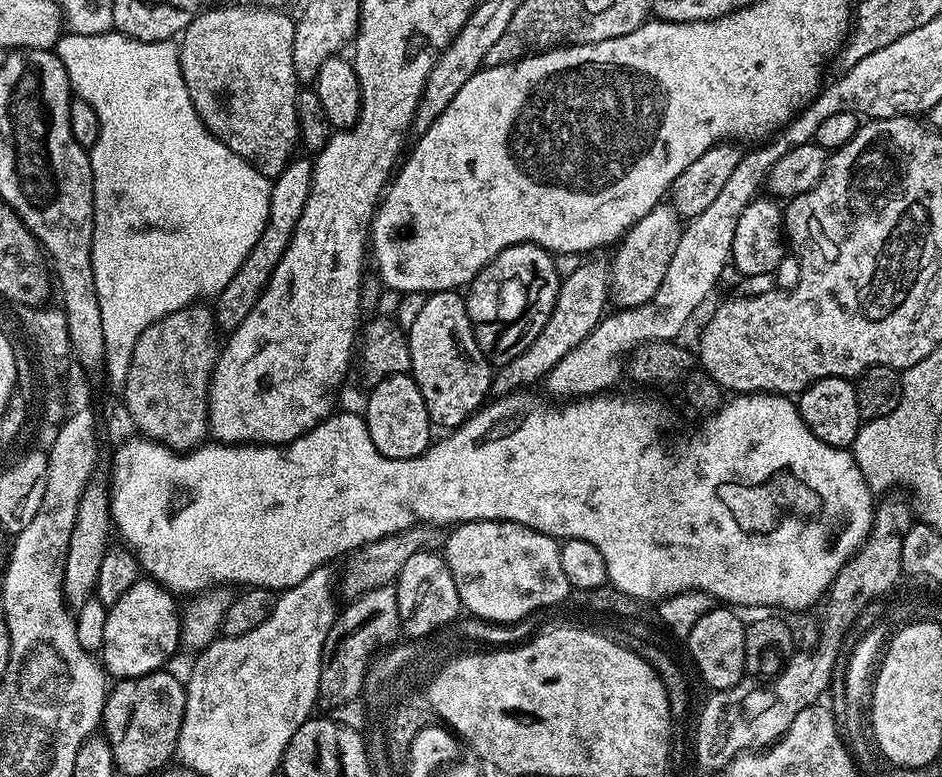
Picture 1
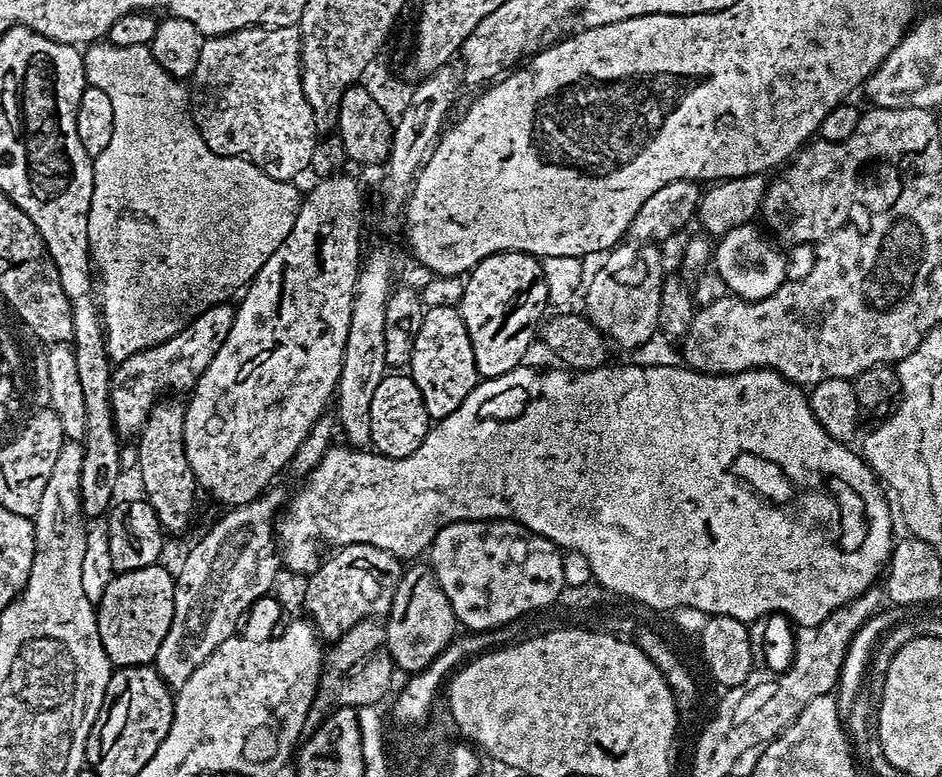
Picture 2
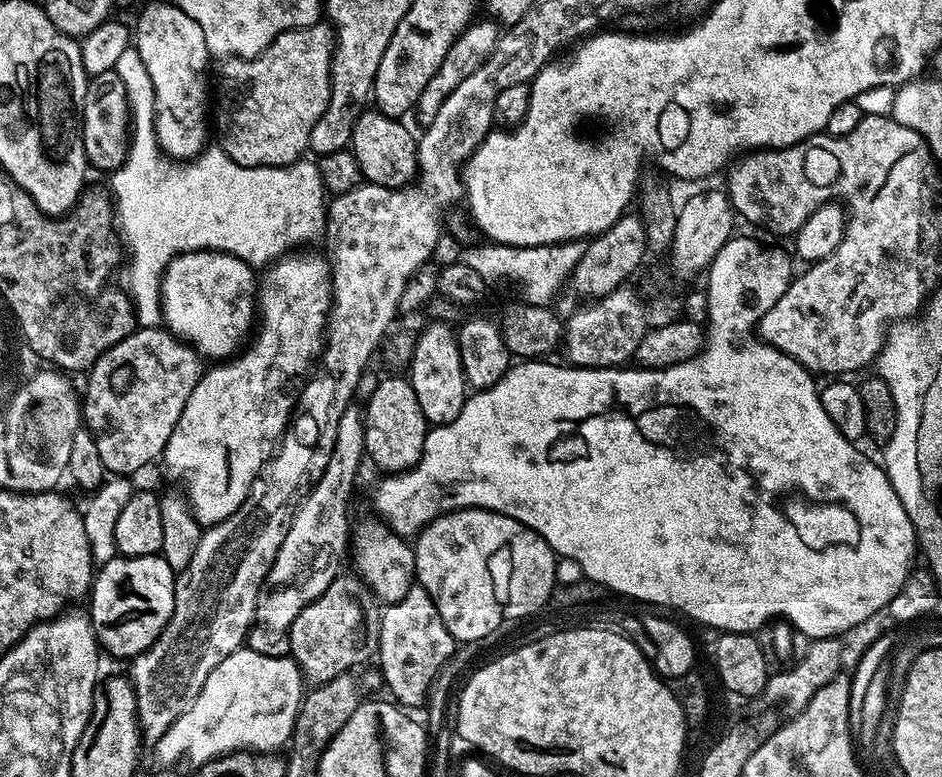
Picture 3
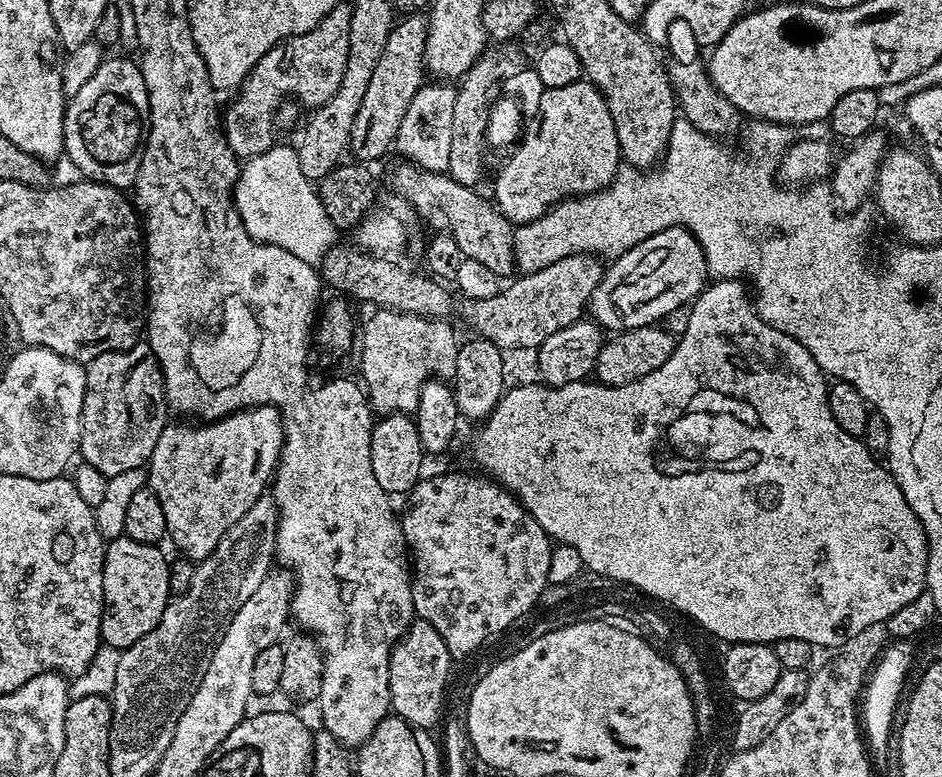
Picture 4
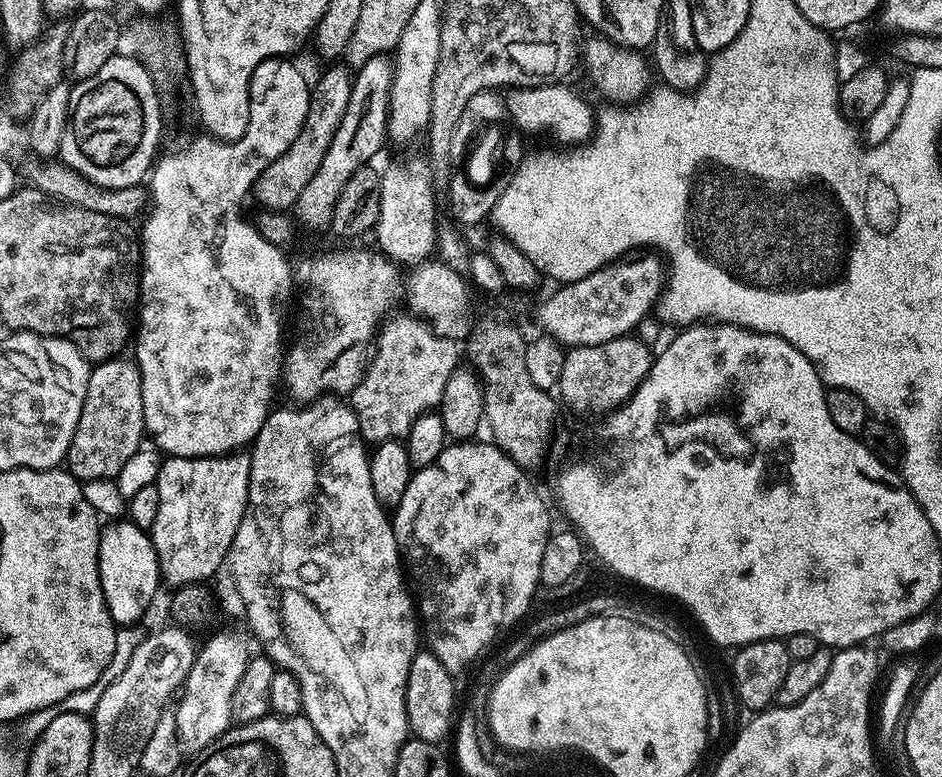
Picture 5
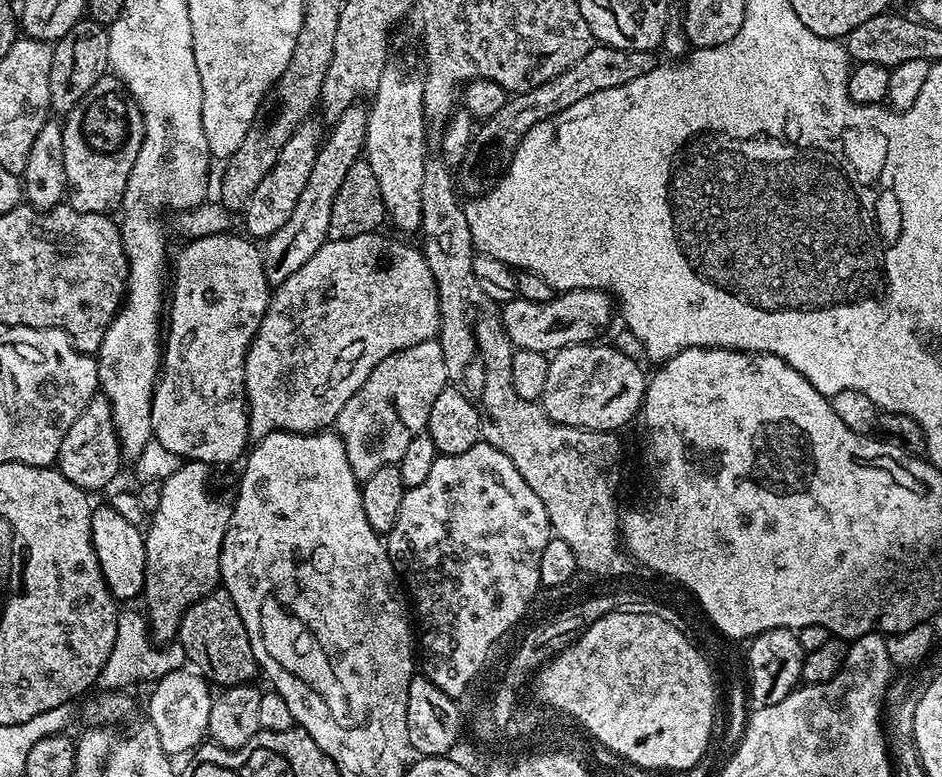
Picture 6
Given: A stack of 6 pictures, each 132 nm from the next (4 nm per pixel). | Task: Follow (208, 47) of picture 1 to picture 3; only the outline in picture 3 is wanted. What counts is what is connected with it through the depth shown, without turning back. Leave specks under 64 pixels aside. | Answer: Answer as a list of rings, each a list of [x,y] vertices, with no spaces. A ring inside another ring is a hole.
[[[317,22],[305,28],[292,28],[278,34],[255,60],[225,60],[219,65],[220,81],[214,84],[214,136],[218,146],[238,166],[281,168],[295,164],[309,151],[310,130],[322,118],[332,89],[332,50],[334,29],[331,23]]]

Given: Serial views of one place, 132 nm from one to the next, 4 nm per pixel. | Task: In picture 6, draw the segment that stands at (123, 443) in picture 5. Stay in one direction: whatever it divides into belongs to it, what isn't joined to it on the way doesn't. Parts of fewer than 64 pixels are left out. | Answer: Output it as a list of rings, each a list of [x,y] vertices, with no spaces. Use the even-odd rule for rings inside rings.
[[[102,394],[92,397],[92,401],[74,418],[74,426],[66,430],[66,438],[62,438],[62,446],[58,446],[55,467],[61,474],[70,478],[74,486],[83,488],[89,494],[95,494],[104,488],[120,472],[122,457],[120,443],[114,426],[114,418],[110,410],[110,402]]]

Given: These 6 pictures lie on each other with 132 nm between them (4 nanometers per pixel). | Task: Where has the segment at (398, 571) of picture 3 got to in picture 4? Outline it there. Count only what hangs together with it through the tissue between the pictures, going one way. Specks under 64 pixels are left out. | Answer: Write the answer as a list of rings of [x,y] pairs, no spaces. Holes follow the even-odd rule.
[[[355,379],[328,380],[321,388],[309,387],[306,398],[295,410],[283,413],[284,445],[280,448],[280,460],[276,464],[274,479],[270,484],[270,495],[276,501],[276,555],[279,567],[294,573],[294,591],[292,594],[293,621],[301,624],[303,631],[314,634],[316,645],[324,656],[322,670],[322,686],[320,687],[320,716],[324,719],[323,731],[329,732],[334,739],[349,750],[359,749],[374,734],[378,722],[389,715],[392,699],[390,698],[390,670],[388,663],[392,657],[392,648],[397,640],[404,637],[404,632],[411,626],[414,619],[414,602],[412,601],[412,572],[410,571],[410,553],[404,542],[404,532],[400,529],[397,513],[392,513],[393,501],[387,492],[378,486],[374,479],[374,466],[370,466],[370,438],[374,413],[372,405],[361,385]]]

